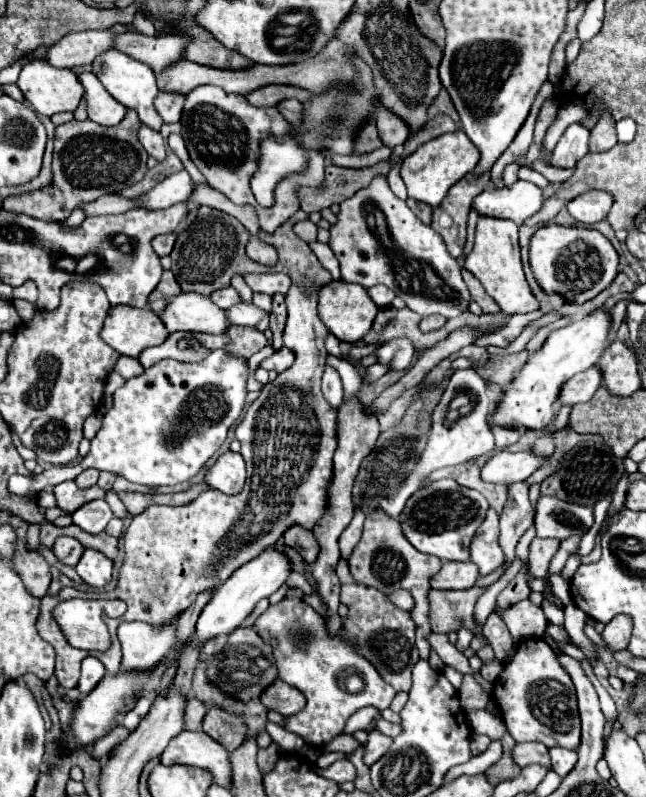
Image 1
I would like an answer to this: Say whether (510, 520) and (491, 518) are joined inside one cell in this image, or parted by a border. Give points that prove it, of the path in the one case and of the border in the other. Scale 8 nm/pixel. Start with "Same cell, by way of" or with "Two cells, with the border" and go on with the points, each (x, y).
Two cells, with the border (481, 575), (487, 576), (491, 574), (505, 562), (503, 550), (499, 545), (499, 515)

